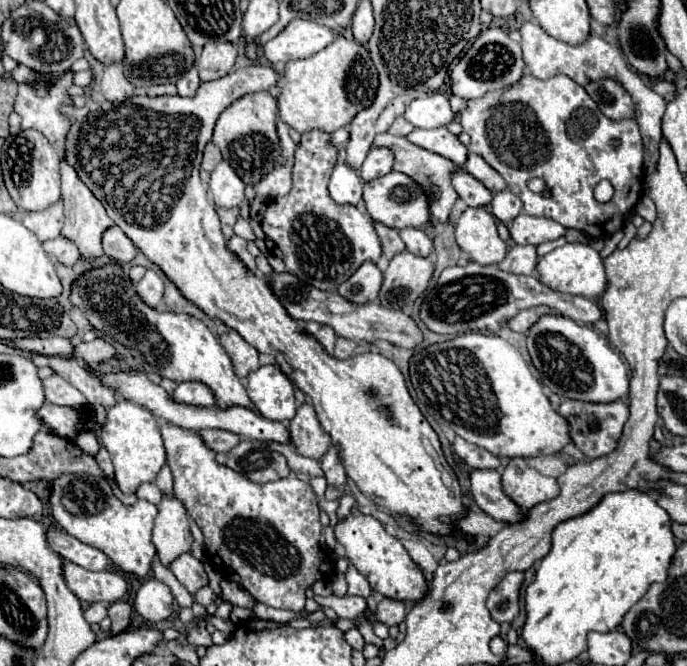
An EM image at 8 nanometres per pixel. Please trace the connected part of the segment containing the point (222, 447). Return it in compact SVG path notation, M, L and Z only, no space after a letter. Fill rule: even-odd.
M200 430L200 436L214 452L228 452L240 442L238 434L226 430Z

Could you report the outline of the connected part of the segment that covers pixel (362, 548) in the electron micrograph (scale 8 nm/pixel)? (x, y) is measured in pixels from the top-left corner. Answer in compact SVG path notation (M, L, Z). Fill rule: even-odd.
M366 514L348 516L334 526L334 536L336 542L344 546L346 556L356 566L356 570L368 578L374 592L386 598L410 602L418 602L418 598L426 594L428 584L422 576L422 570L412 562L400 540L396 536L390 536L374 516Z

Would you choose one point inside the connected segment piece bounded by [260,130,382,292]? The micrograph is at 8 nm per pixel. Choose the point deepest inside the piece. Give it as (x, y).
(323, 243)

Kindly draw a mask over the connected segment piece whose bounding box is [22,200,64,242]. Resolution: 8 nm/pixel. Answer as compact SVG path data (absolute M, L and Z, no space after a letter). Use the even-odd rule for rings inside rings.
M58 200L54 206L48 206L40 212L30 212L24 216L24 226L30 228L40 242L60 236L64 214L62 214L62 200Z

